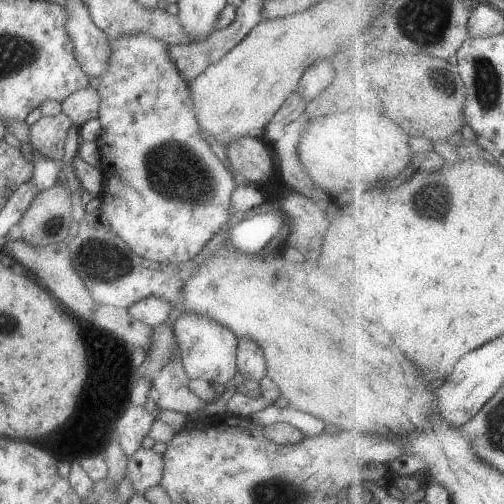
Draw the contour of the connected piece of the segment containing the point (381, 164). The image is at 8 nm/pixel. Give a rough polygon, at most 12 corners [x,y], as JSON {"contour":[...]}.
{"contour":[[391,118],[311,120],[297,156],[319,194],[397,178],[413,154]]}

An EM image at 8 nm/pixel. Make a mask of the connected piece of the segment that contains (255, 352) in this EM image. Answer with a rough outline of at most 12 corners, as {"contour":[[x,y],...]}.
{"contour":[[239,338],[239,374],[257,383],[266,375],[261,348]]}

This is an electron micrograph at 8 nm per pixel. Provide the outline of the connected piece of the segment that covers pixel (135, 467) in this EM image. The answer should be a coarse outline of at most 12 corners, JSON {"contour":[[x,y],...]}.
{"contour":[[151,448],[127,457],[134,494],[159,483],[163,458]]}

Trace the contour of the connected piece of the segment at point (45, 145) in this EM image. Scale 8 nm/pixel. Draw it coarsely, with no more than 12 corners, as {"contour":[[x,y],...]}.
{"contour":[[63,113],[28,126],[32,148],[61,162],[71,122]]}

